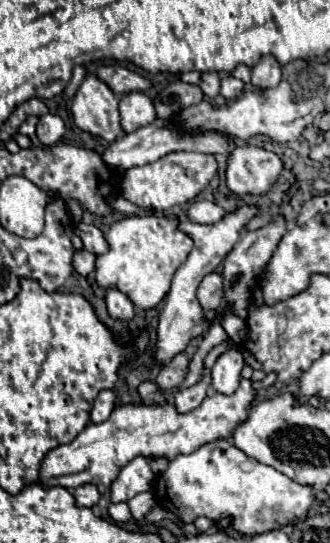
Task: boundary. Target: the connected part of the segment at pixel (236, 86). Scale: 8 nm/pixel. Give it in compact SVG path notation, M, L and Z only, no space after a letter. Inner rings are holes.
M226 75L226 77L222 79L222 95L224 95L226 99L240 97L242 91L244 91L244 83L242 83L240 79L236 79L236 77L232 77L232 75Z

